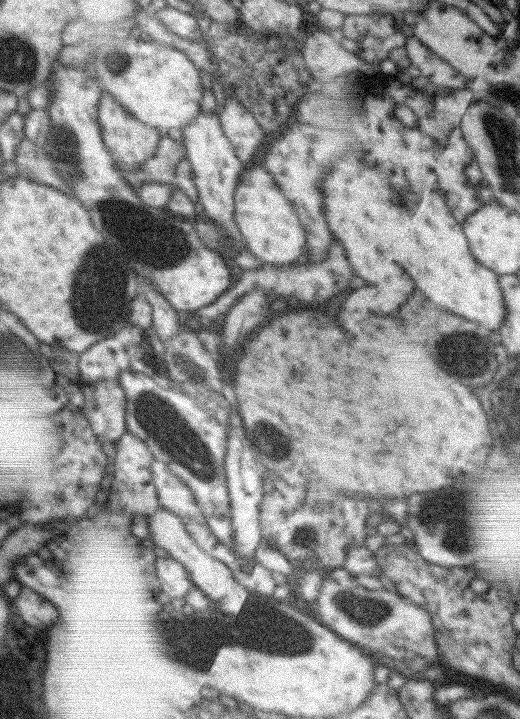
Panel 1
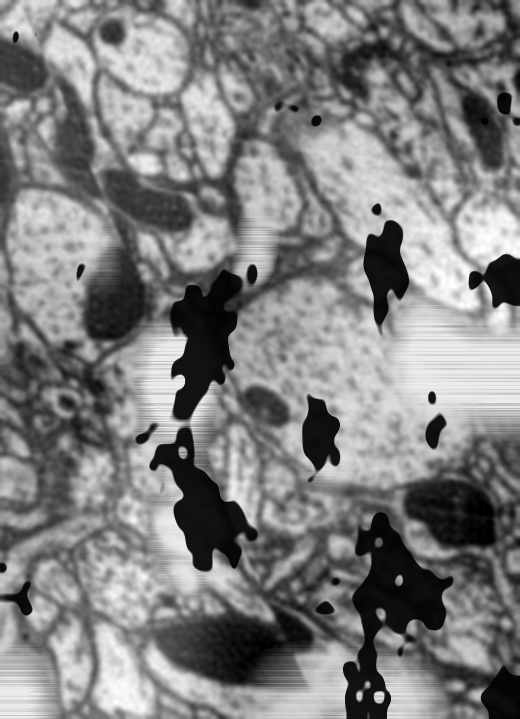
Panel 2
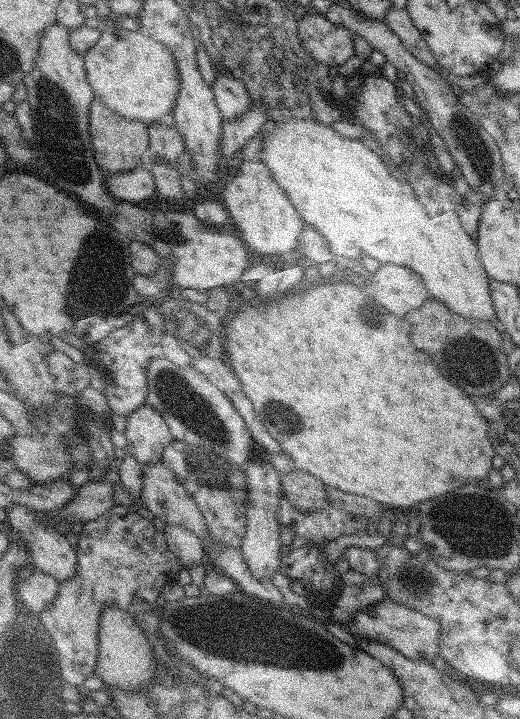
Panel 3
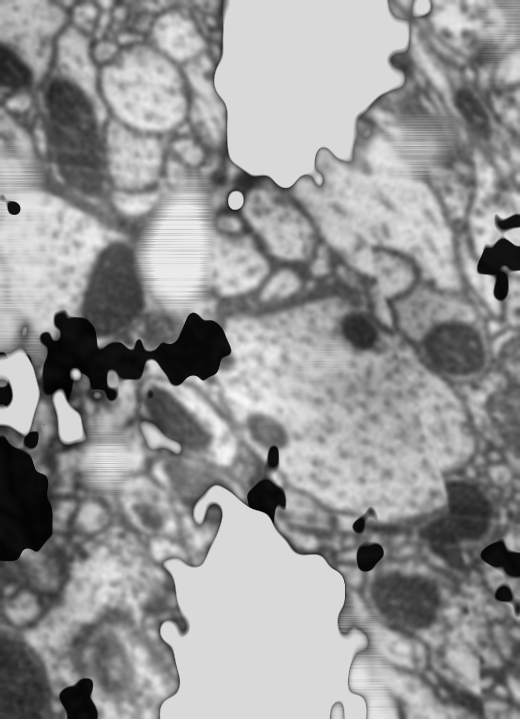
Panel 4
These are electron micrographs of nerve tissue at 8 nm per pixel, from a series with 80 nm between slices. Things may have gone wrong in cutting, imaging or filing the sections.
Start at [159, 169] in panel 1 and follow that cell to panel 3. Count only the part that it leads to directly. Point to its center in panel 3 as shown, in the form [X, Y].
[166, 142]

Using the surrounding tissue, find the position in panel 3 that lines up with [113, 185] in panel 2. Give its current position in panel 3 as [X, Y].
[108, 206]

